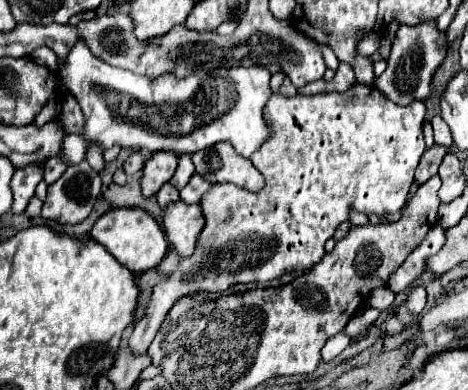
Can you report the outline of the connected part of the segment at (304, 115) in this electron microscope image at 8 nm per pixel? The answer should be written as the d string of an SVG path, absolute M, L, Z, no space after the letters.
M355 84L341 94L297 94L291 98L273 94L263 108L263 118L269 128L269 138L250 158L265 178L263 190L253 194L231 184L213 184L207 190L199 202L205 216L205 228L197 238L195 252L181 258L177 270L153 288L145 316L135 324L135 330L127 342L133 352L145 352L149 348L161 322L179 298L199 292L225 292L235 284L265 284L281 278L287 272L309 270L325 256L325 242L333 236L341 222L349 220L351 210L363 214L375 212L379 218L385 218L387 214L395 214L405 206L415 168L425 152L421 130L425 120L423 100L399 106L383 96L375 86Z

